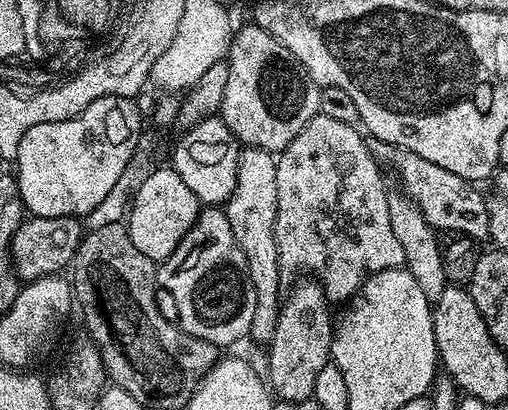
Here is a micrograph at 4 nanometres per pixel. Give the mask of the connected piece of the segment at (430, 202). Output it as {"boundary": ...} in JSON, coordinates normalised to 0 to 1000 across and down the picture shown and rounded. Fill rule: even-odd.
{"boundary":[[[734,341],[728,354],[728,366],[732,371],[732,380],[740,385],[742,395],[758,398],[756,393],[766,393],[768,400],[774,402],[776,410],[780,410],[780,422],[783,429],[787,429],[787,451],[785,459],[793,463],[793,468],[801,476],[803,483],[807,483],[809,490],[817,495],[821,505],[831,515],[831,524],[837,534],[844,539],[846,546],[850,546],[852,559],[860,563],[880,563],[884,571],[896,573],[902,568],[913,568],[921,578],[931,583],[949,583],[961,578],[961,502],[963,493],[959,488],[953,490],[953,480],[949,473],[943,471],[939,454],[931,449],[931,444],[919,441],[917,437],[909,437],[902,427],[894,427],[894,417],[878,417],[878,407],[862,407],[862,398],[846,398],[846,388],[831,388],[831,378],[815,378],[807,368],[799,368],[797,363],[781,363],[776,354],[764,354],[756,344],[742,344]]]}

